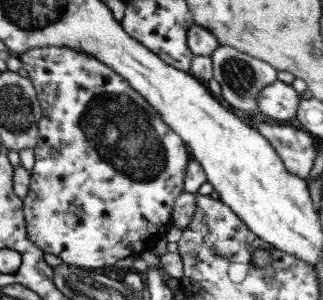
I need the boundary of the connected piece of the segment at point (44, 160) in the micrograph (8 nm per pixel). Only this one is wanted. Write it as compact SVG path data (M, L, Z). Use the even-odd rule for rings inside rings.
M48 46L29 49L20 55L20 61L22 62L21 71L29 74L28 77L33 83L37 100L41 104L41 116L37 123L39 141L33 148L34 168L30 171L28 193L22 198L29 241L44 253L49 252L59 256L63 263L96 271L104 271L105 268L111 268L117 260L123 260L127 256L139 257L144 250L153 249L154 244L168 234L172 226L173 204L177 196L184 191L185 172L192 157L185 142L165 124L157 111L145 101L145 97L141 97L141 94L136 92L123 76L96 60L96 56L68 46Z

